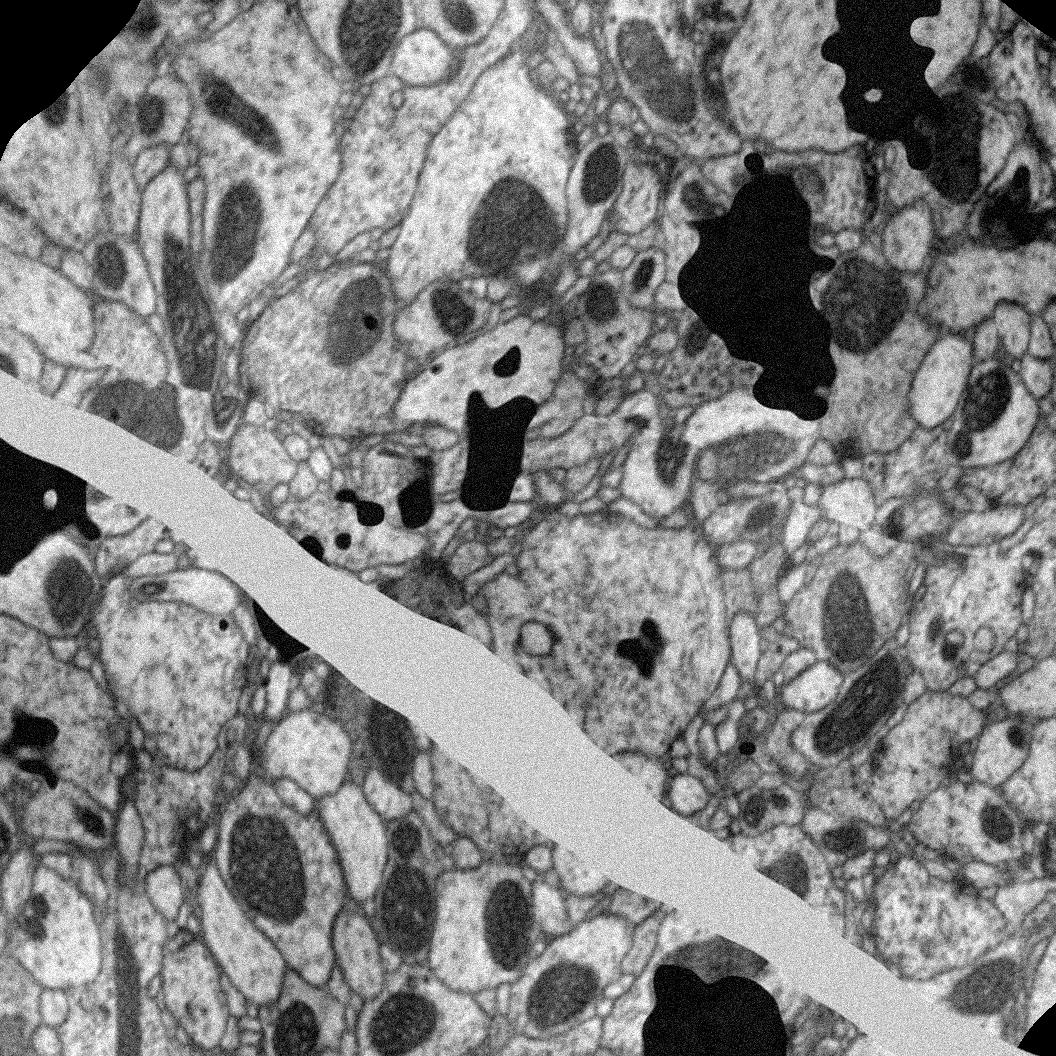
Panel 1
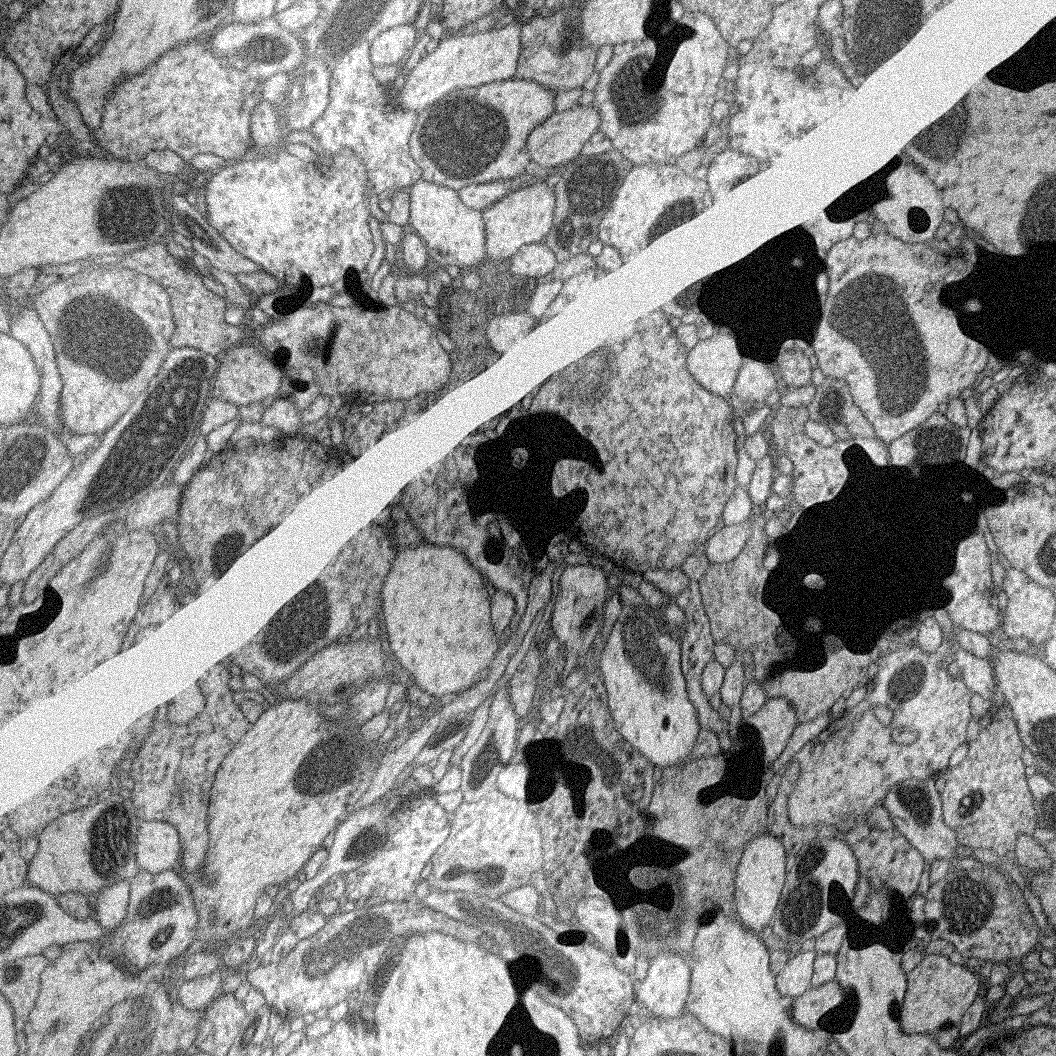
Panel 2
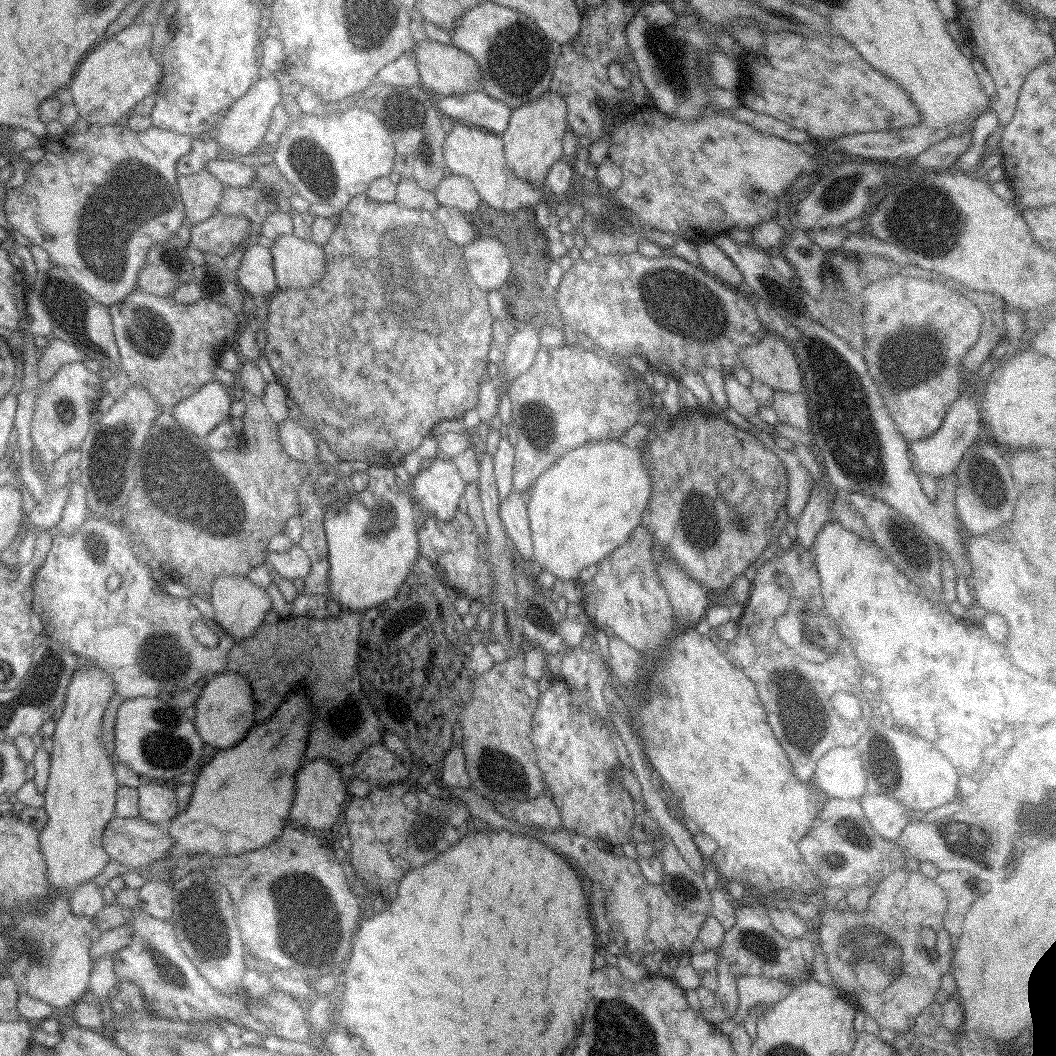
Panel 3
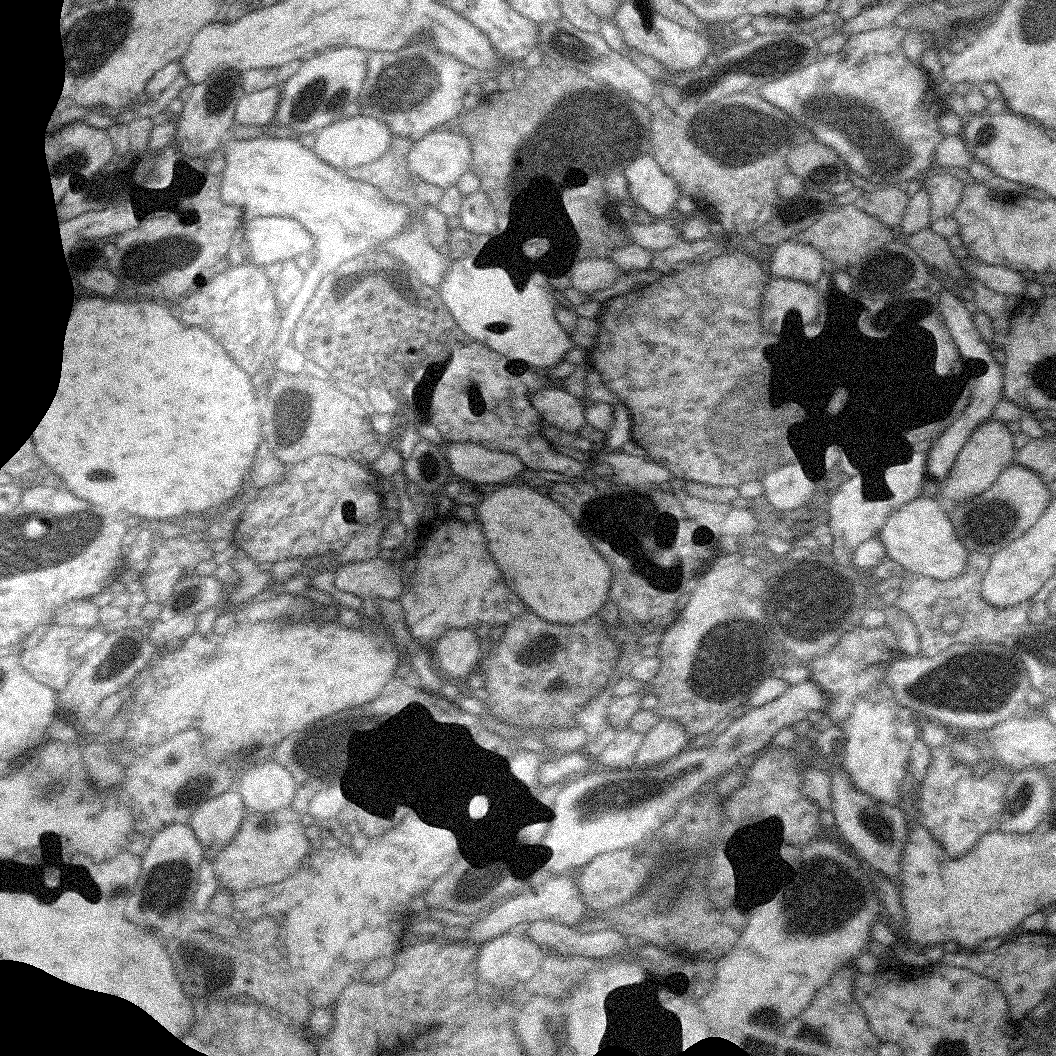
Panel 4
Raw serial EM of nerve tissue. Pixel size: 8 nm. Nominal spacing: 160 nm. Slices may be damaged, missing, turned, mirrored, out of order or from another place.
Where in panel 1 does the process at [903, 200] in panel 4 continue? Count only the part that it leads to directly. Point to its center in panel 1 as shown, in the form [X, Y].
[634, 961]

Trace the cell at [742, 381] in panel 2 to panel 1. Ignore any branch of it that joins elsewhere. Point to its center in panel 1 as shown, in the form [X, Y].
[687, 793]

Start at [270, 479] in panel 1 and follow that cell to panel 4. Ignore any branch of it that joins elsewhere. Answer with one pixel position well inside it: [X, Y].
[666, 739]

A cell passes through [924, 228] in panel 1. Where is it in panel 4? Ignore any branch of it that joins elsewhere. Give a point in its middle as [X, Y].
[269, 240]

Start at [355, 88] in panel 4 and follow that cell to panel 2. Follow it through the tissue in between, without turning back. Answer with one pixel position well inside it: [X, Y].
[817, 894]

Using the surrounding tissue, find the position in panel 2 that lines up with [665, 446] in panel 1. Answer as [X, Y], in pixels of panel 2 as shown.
[586, 620]

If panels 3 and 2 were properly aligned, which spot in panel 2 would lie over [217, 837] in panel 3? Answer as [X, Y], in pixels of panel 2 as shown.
[735, 1022]

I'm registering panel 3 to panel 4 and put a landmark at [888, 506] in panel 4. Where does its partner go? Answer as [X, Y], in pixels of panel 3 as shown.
[518, 163]

